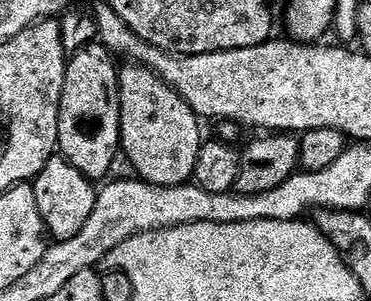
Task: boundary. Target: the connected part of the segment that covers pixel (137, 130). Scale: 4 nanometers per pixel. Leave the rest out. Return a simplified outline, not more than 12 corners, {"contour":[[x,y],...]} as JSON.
{"contour":[[119,70],[121,153],[157,187],[188,184],[205,140],[153,70]]}

